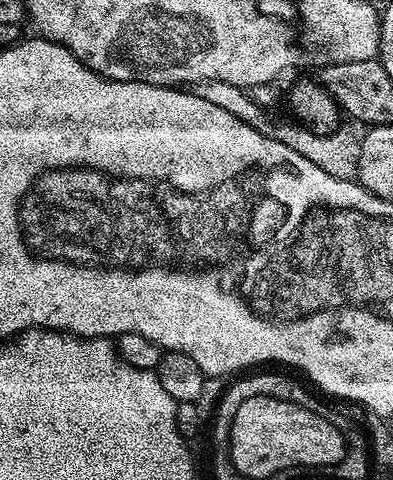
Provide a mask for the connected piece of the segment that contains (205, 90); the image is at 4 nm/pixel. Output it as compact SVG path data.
M223 81L198 82L193 92L201 99L210 101L223 108L225 112L243 120L249 127L255 128L260 135L267 136L268 139L278 140L281 144L287 144L292 151L299 153L304 159L310 160L317 168L322 168L323 172L335 176L336 179L354 179L358 172L359 152L361 151L361 141L358 135L353 135L343 130L336 130L331 134L317 134L310 127L285 118L275 118L269 116L252 98L244 87L235 84L224 83Z

